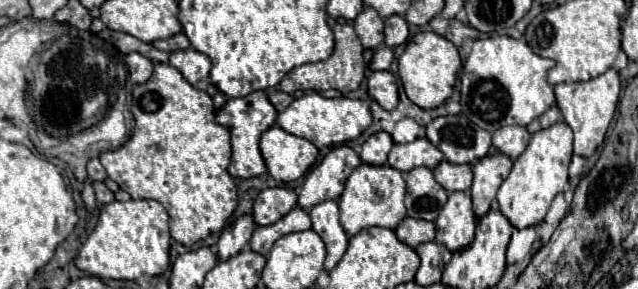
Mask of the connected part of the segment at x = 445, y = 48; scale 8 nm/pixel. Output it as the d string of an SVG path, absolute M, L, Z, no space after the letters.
M417 32L405 46L405 52L399 56L399 78L403 82L407 98L421 108L435 108L443 104L457 80L461 68L461 58L453 42L435 32Z

